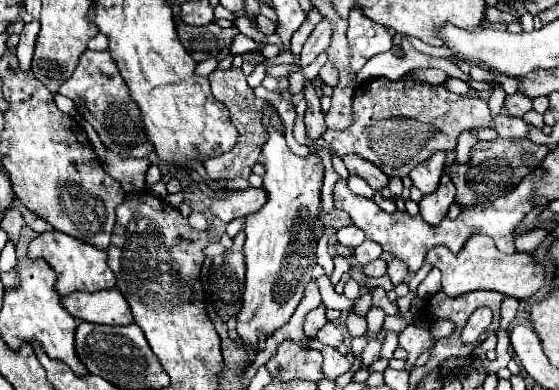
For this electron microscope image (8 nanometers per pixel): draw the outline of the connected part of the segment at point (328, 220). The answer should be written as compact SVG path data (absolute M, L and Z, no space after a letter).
M334 210L332 214L320 214L320 220L322 220L322 224L324 226L334 226L336 230L338 228L342 228L342 226L348 226L348 224L352 224L350 222L350 216L346 214L346 212L342 212L342 210Z

